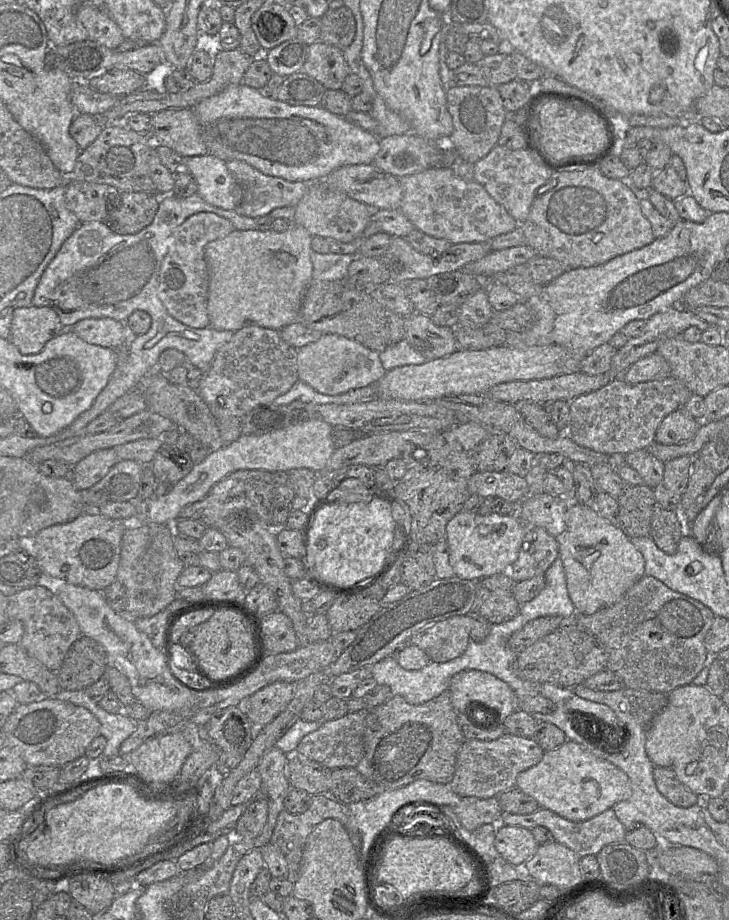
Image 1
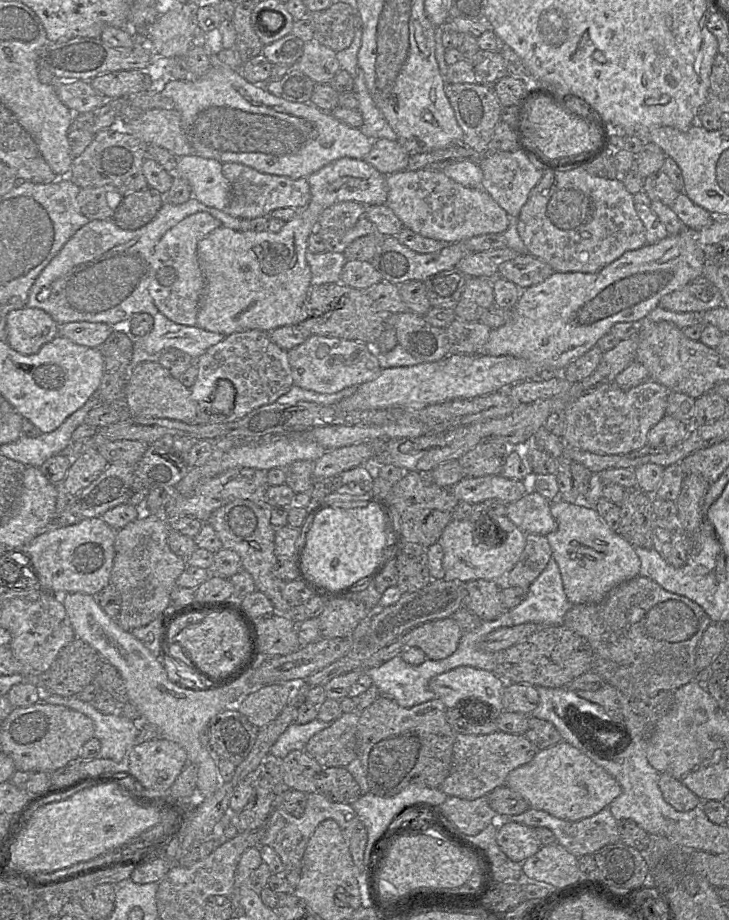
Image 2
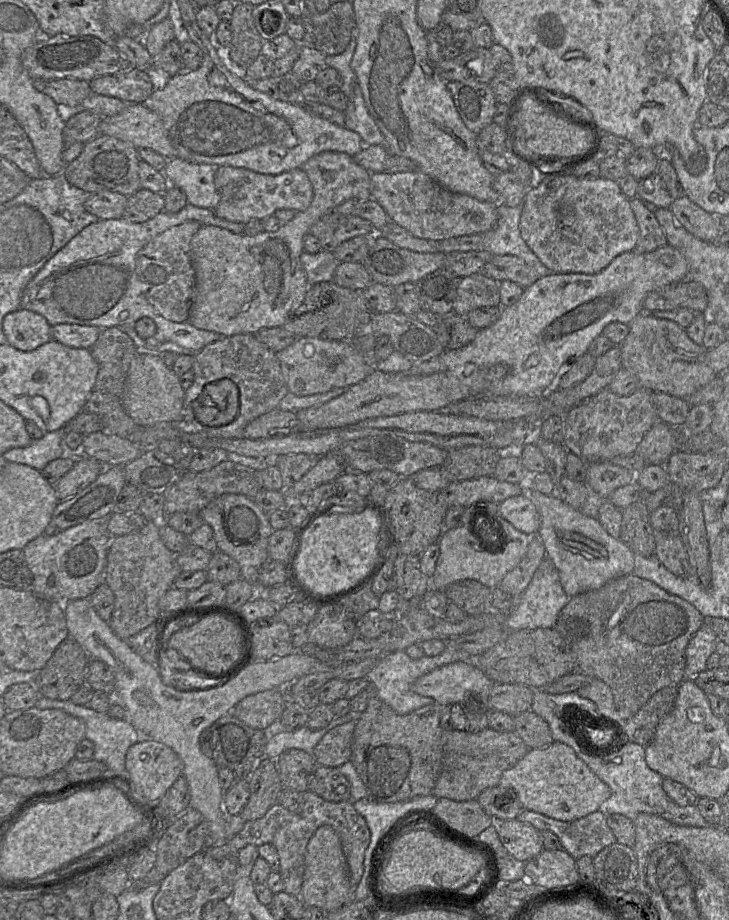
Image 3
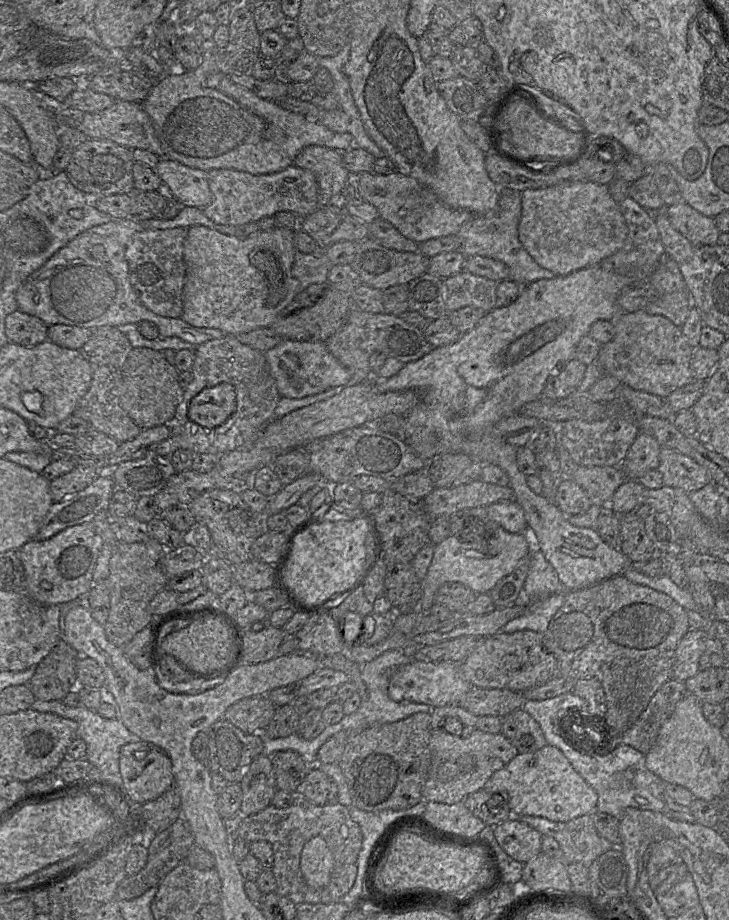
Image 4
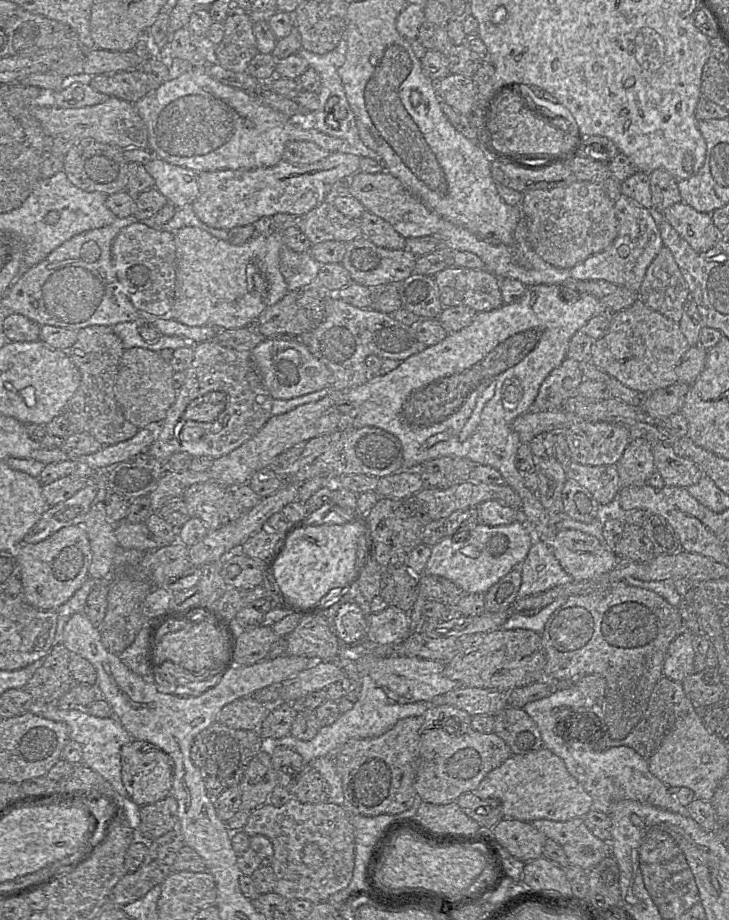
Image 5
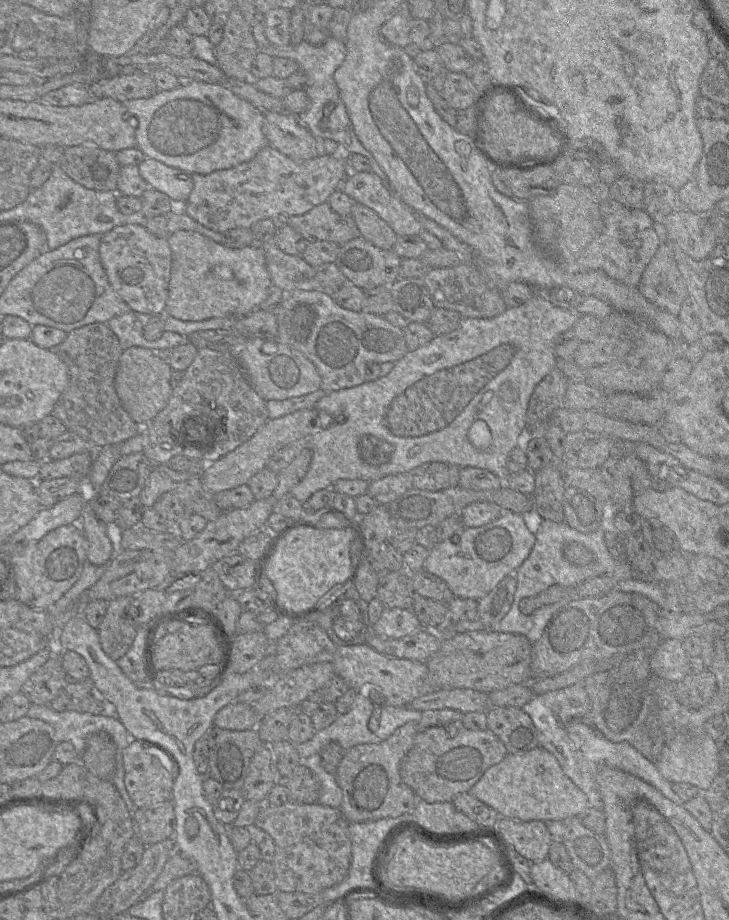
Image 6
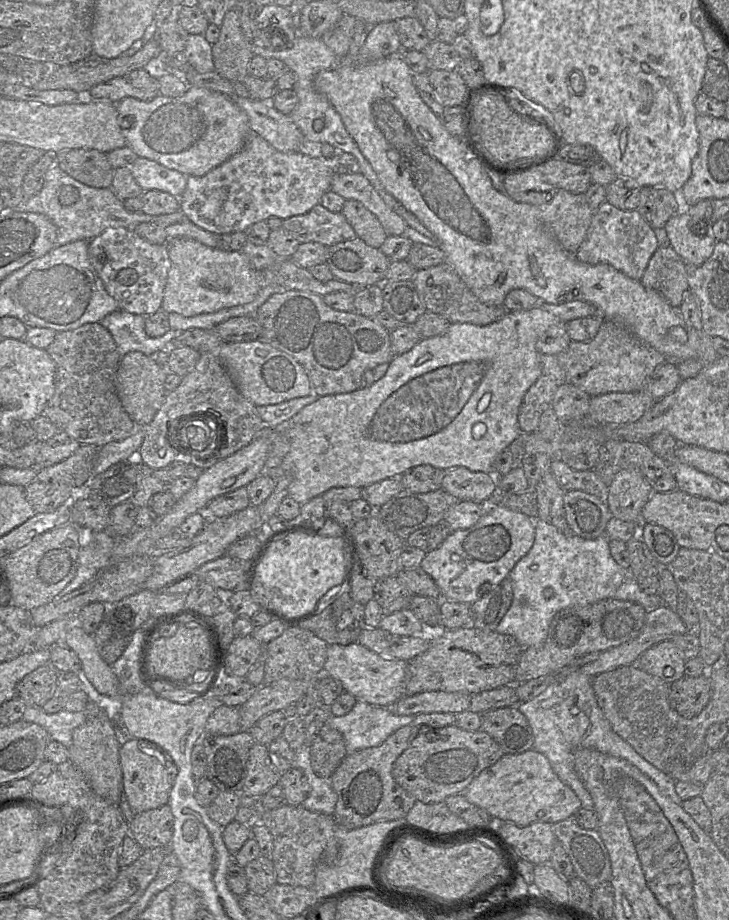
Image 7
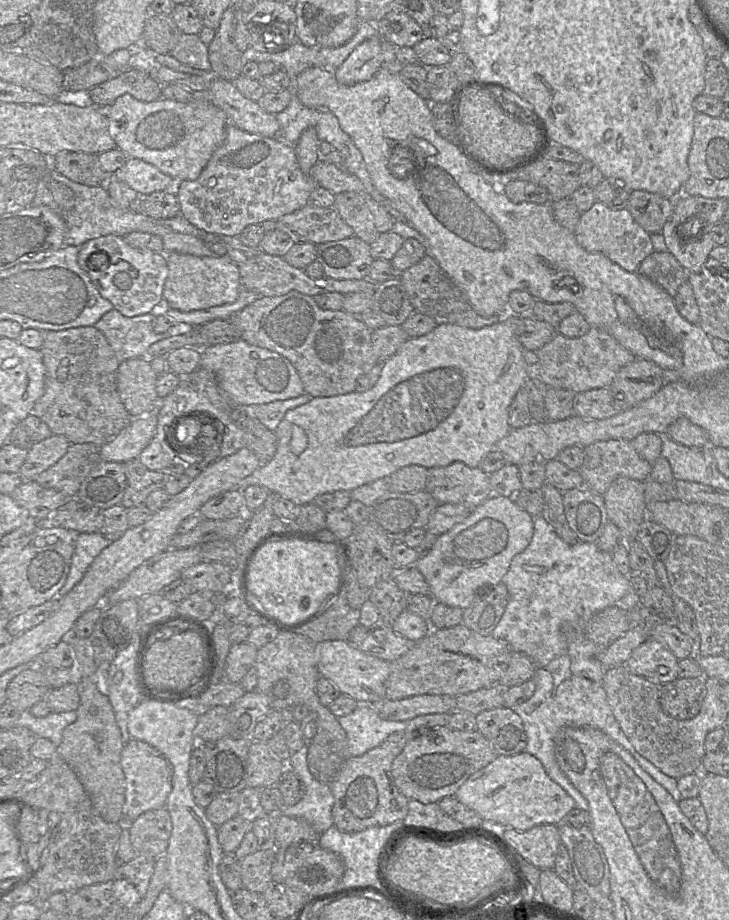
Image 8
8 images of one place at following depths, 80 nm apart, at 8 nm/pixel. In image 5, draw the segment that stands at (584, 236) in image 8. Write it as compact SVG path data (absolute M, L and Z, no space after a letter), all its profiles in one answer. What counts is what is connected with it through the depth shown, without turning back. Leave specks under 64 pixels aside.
M621 194L614 202L614 212L618 221L616 239L602 252L591 255L571 268L569 278L606 281L638 293L647 268L661 250L663 242L650 211L631 198Z

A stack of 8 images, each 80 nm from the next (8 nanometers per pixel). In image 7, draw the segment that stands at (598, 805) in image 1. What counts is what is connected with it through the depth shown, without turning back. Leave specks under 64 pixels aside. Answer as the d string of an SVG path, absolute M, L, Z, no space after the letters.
M534 749L521 754L503 755L495 764L476 776L461 795L469 803L486 811L496 822L509 822L517 826L528 826L536 822L554 825L572 817L581 808L576 794L560 781L548 759Z

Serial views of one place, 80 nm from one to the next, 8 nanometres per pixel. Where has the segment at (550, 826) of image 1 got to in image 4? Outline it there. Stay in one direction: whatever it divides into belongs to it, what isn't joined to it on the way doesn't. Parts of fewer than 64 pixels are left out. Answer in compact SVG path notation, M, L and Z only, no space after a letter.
M592 814L577 817L568 822L554 822L536 816L518 818L542 836L554 838L559 843L562 858L567 864L580 862L590 865L601 854L614 847L598 834Z

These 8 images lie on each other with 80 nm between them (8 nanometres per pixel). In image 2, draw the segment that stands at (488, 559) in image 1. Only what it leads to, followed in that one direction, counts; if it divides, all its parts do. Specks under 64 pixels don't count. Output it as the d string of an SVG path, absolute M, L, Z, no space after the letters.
M490 514L489 517L477 519L477 522L470 519L450 521L438 540L444 551L444 579L464 583L477 579L503 581L519 560L525 548L526 537L527 534L507 516Z

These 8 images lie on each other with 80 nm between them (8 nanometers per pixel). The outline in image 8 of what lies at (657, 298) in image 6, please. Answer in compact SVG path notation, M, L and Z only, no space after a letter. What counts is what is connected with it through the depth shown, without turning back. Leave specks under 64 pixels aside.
M669 251L652 252L642 261L637 273L659 285L673 298L687 276L685 269Z

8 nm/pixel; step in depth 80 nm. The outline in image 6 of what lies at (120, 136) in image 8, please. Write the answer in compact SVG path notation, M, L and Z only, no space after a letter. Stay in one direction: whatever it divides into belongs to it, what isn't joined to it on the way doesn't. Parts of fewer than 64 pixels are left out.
M181 80L181 84L173 90L158 91L155 95L148 98L127 100L123 102L123 105L130 112L130 114L138 120L138 125L136 127L137 148L139 148L146 155L146 157L156 159L168 166L178 168L190 174L205 175L218 170L235 167L251 160L262 148L268 145L268 140L263 131L264 112L246 100L238 97L221 84L196 80Z

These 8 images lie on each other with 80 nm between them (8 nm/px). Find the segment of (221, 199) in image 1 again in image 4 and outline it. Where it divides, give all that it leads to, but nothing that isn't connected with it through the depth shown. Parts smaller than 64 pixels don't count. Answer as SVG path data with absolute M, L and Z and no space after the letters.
M161 158L153 170L167 187L168 195L184 206L202 210L212 202L213 195L209 189L207 171L191 168L167 158Z

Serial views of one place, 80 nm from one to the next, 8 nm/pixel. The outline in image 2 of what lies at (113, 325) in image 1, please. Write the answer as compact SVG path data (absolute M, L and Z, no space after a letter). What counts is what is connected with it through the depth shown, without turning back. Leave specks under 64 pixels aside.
M69 322L59 325L59 336L90 348L97 348L113 331L112 325L103 322Z

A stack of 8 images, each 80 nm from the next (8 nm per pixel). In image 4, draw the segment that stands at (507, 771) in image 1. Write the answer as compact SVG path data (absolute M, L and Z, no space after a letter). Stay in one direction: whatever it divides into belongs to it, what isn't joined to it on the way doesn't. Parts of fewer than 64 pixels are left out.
M443 729L433 730L428 738L430 768L422 788L422 800L447 805L463 801L468 795L483 789L489 778L518 755L514 745L501 733L490 734L475 729L468 737L450 734Z

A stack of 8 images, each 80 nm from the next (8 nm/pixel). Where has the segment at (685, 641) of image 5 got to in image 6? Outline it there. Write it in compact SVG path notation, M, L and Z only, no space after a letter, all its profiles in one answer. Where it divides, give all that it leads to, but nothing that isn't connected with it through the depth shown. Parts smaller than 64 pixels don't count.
M665 639L650 660L651 672L673 683L678 683L689 674L690 658L683 648L681 639Z

